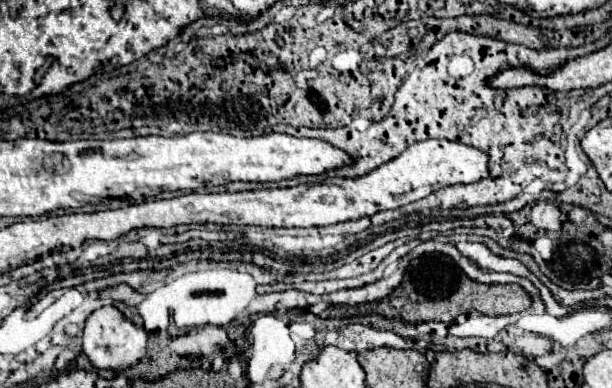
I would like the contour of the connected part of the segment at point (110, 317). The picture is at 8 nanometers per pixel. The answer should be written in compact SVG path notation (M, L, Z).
M101 306L95 310L83 330L83 352L89 356L91 364L97 370L123 370L135 366L147 348L147 332L145 328L133 324L117 306Z

